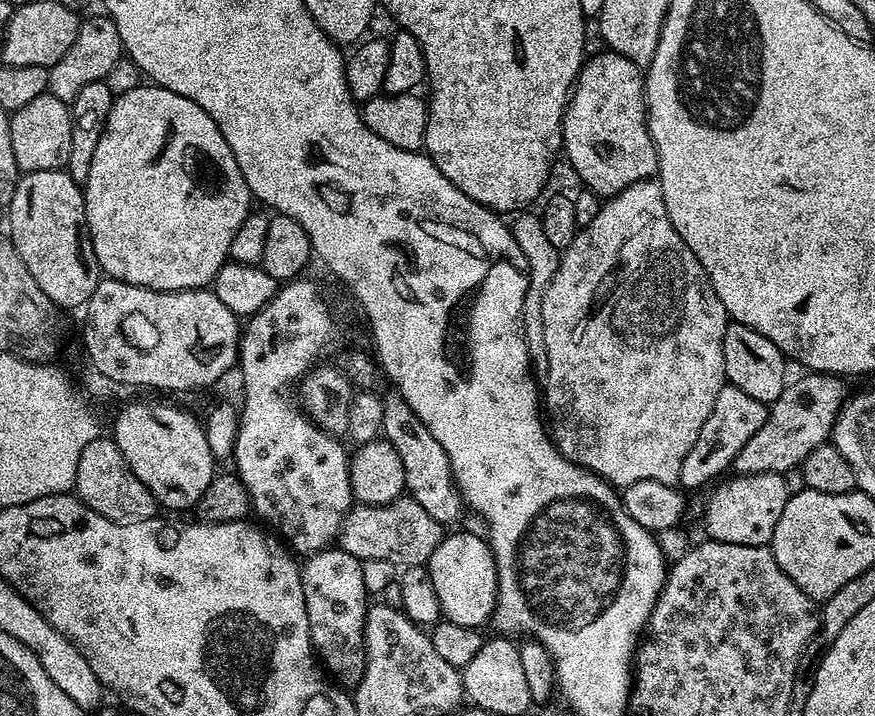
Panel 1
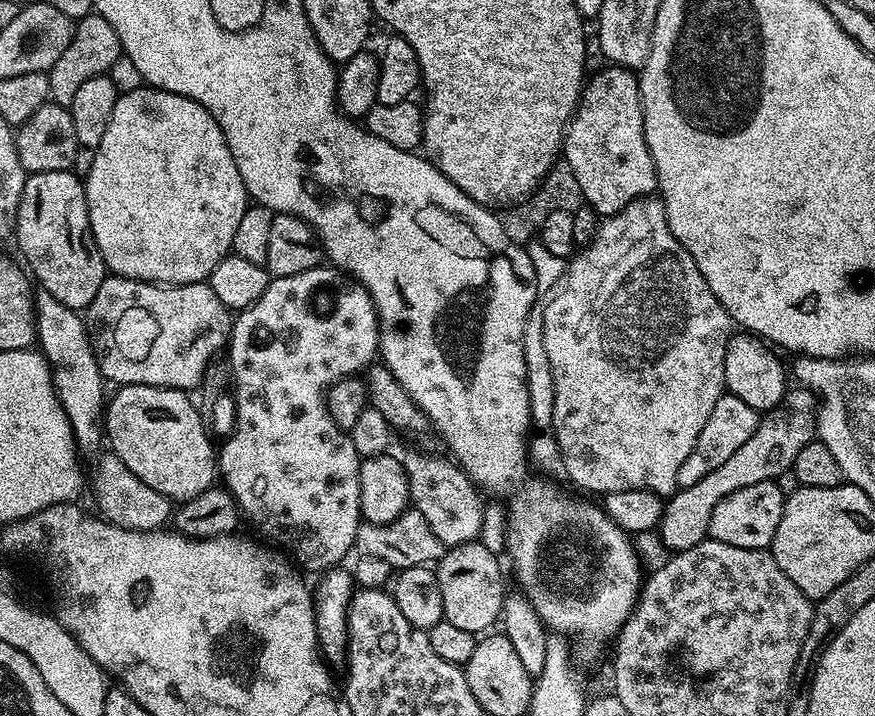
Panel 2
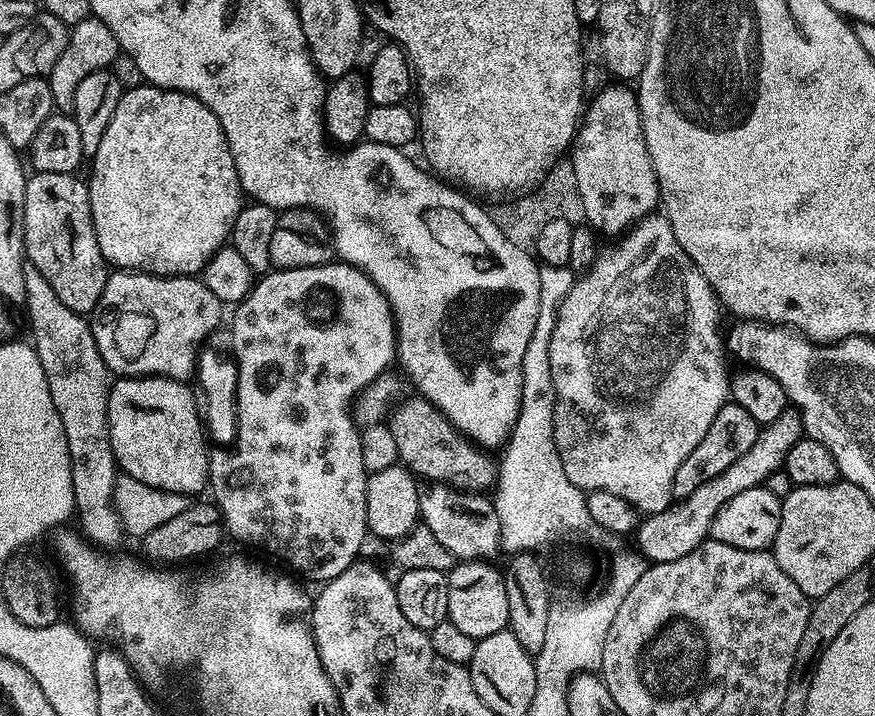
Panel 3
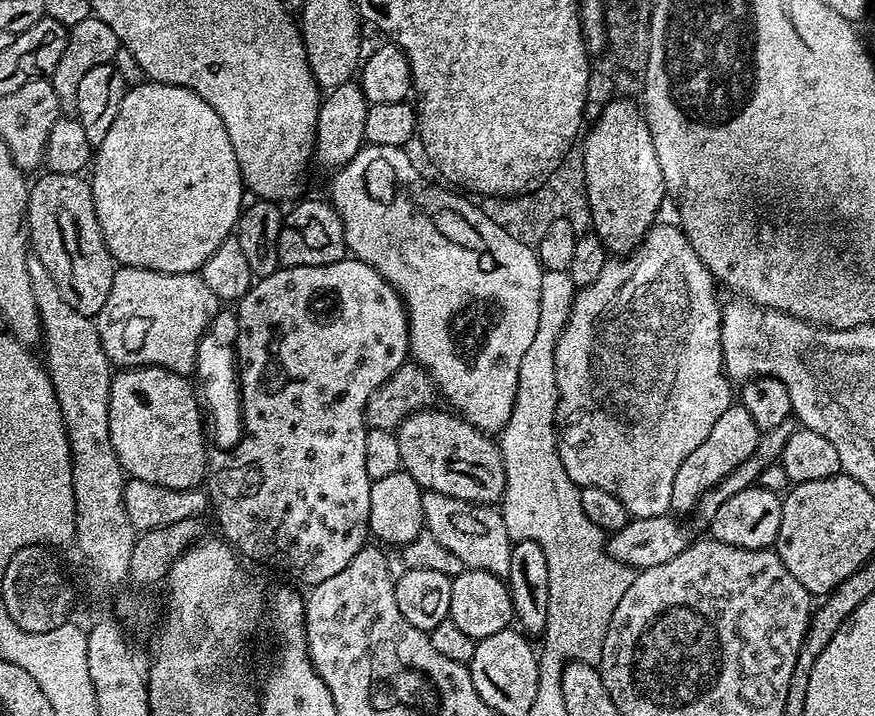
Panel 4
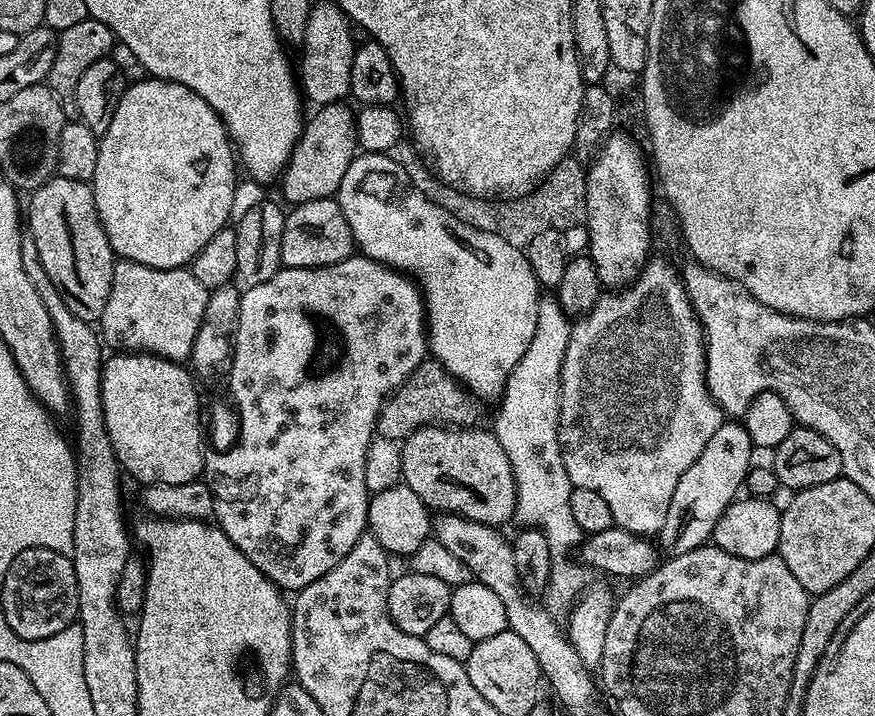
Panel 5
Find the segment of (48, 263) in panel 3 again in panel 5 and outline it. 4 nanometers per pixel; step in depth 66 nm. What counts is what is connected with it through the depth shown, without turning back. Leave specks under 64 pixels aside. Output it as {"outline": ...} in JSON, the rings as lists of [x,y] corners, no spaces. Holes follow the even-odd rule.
{"outline":[[[57,174],[31,193],[29,200],[26,228],[38,246],[38,258],[50,274],[50,282],[78,318],[99,321],[102,310],[106,310],[106,298],[110,298],[116,260],[98,218],[91,187],[85,181]]]}

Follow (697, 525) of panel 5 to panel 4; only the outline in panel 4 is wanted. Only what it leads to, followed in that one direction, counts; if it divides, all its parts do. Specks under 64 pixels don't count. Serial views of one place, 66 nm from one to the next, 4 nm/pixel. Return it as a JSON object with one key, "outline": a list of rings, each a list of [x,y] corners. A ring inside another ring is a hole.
{"outline":[[[730,406],[710,426],[710,434],[706,434],[706,442],[678,466],[678,474],[674,474],[674,490],[672,503],[684,508],[692,509],[699,505],[700,497],[704,496],[722,478],[726,478],[735,468],[742,466],[742,462],[753,459],[757,455],[762,439],[761,429],[756,427],[754,418],[750,418],[748,411],[742,406]]]}

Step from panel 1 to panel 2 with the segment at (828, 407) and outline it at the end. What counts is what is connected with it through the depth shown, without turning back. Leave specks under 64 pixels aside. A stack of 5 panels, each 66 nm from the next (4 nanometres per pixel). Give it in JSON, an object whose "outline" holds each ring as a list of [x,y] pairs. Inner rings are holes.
{"outline":[[[803,386],[789,387],[779,406],[761,415],[758,430],[754,430],[748,441],[733,456],[726,458],[718,470],[706,474],[706,478],[694,482],[694,486],[673,492],[665,503],[658,525],[660,540],[669,548],[667,551],[675,554],[690,550],[690,546],[698,546],[698,542],[705,540],[710,526],[710,514],[714,514],[714,506],[718,506],[722,498],[734,494],[734,490],[742,490],[742,486],[754,486],[754,482],[776,481],[782,470],[791,468],[794,458],[798,458],[802,451],[802,446],[817,439],[817,407],[817,397],[809,389]]]}

